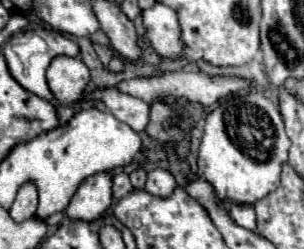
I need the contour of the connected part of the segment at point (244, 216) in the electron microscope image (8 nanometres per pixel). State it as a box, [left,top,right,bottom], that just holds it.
[228,206,256,232]

